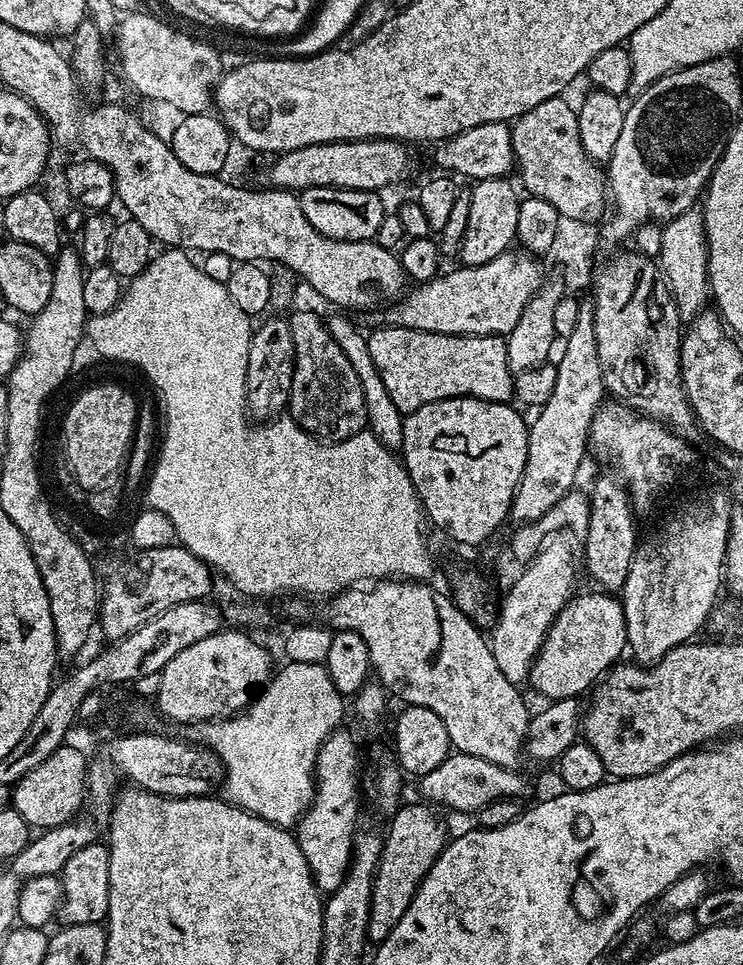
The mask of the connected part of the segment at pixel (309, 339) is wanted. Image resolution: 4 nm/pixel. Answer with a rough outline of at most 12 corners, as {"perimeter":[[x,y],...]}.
{"perimeter":[[287,317],[293,425],[325,442],[365,431],[364,391],[323,319]]}

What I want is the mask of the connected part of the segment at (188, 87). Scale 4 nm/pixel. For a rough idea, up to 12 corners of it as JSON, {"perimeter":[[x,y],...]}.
{"perimeter":[[144,10],[119,21],[120,72],[148,100],[209,111],[221,53]]}

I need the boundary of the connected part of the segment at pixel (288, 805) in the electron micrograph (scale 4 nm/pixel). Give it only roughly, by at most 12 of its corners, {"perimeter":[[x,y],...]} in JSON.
{"perimeter":[[288,662],[243,712],[191,739],[223,799],[292,830],[346,700]]}

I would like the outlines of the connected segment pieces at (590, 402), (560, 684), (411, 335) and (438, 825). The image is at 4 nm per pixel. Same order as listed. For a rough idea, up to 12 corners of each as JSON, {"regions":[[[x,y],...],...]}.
{"regions":[[[581,303],[535,413],[511,519],[572,491],[606,400],[593,305]],[[573,595],[529,683],[582,697],[628,648],[621,601]],[[383,326],[370,358],[405,414],[513,399],[503,336]],[[427,803],[397,807],[374,874],[368,938],[406,914],[446,843]]]}

